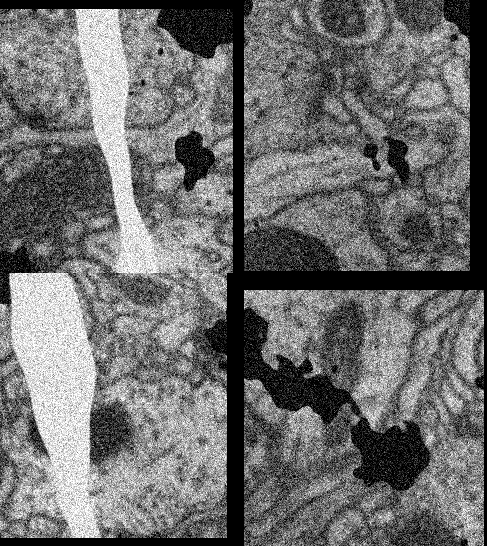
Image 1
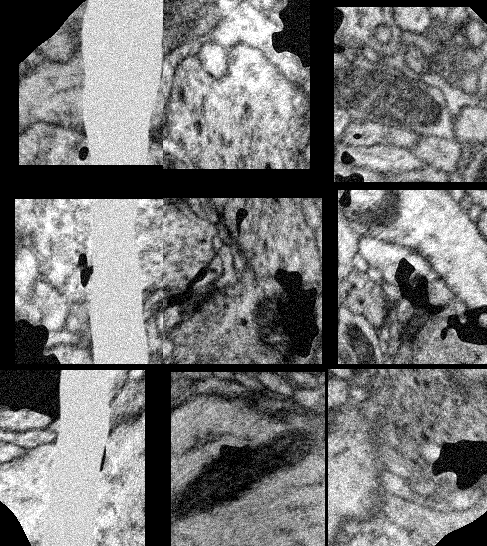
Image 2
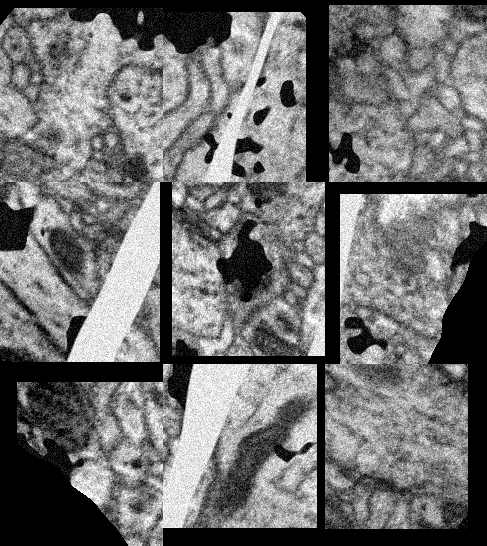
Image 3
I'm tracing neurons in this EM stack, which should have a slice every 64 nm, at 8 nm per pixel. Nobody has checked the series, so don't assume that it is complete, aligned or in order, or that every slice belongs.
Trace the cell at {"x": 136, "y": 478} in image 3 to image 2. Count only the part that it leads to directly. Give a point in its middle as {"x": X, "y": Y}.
{"x": 451, "y": 154}

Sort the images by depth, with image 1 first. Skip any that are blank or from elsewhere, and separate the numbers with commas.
1, 2, 3

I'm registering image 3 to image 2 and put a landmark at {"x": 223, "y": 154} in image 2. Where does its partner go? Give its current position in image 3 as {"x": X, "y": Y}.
{"x": 408, "y": 392}

